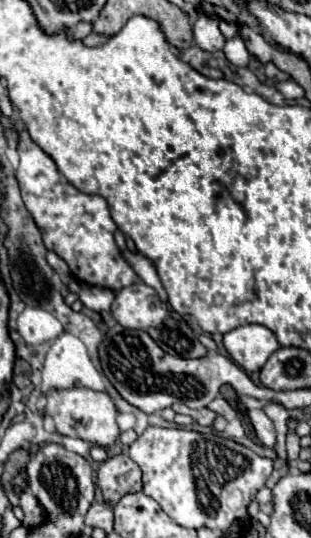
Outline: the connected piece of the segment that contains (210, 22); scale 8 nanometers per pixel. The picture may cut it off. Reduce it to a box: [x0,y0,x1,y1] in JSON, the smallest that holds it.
[193,17,225,51]

